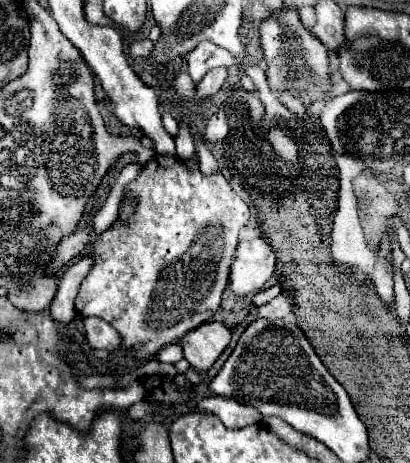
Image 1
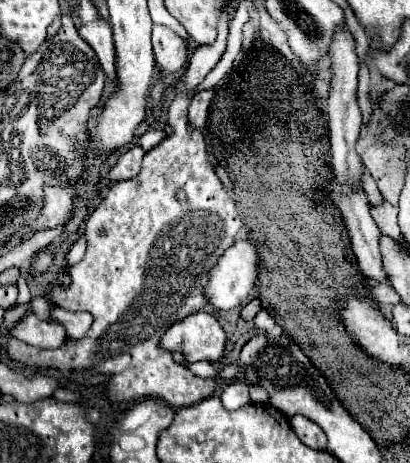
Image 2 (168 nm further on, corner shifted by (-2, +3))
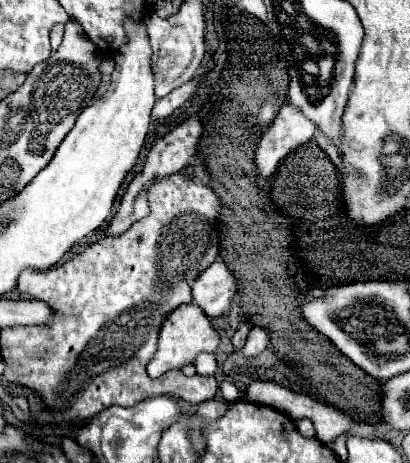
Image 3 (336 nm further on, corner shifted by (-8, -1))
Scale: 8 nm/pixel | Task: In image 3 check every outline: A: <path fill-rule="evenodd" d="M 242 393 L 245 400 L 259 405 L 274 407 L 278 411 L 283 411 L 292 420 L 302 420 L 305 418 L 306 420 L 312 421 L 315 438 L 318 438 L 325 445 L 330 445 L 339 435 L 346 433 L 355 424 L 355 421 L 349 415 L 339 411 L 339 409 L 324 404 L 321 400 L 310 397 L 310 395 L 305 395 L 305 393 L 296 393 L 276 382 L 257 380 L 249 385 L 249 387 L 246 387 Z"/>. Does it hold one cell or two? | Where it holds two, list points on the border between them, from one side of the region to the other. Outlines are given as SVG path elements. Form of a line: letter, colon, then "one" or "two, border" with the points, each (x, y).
A: one

